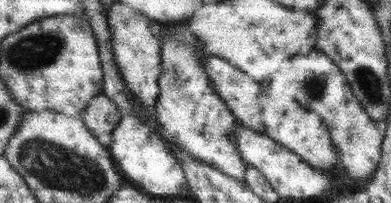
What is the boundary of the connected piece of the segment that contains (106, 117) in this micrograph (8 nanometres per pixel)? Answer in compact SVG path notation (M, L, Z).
M102 93L94 96L80 115L87 129L95 136L112 134L121 116L117 105Z

